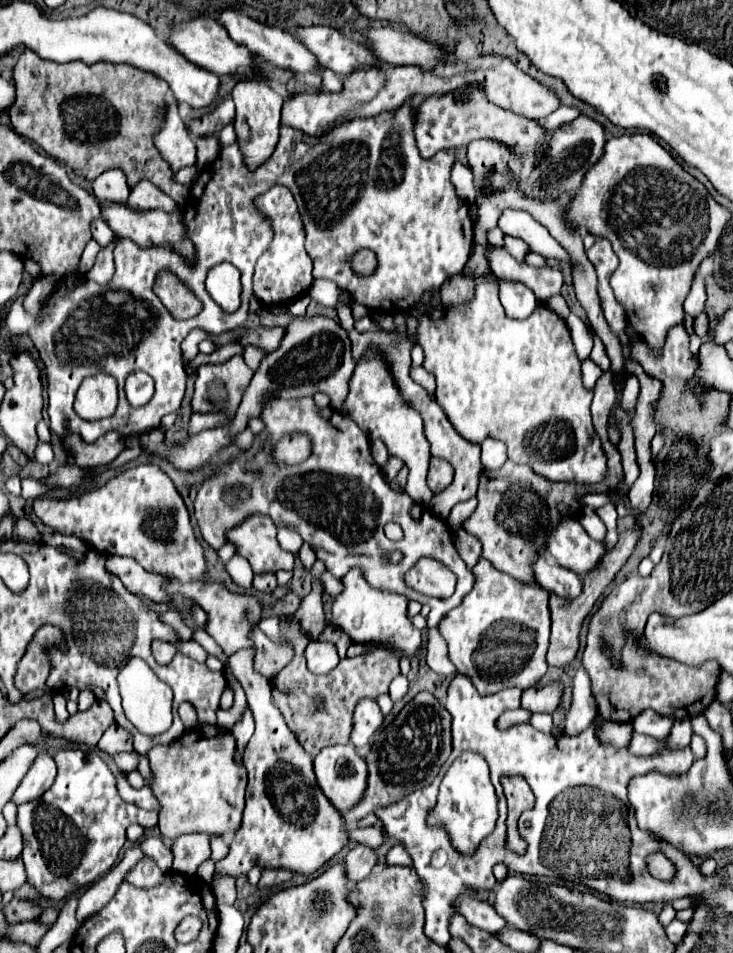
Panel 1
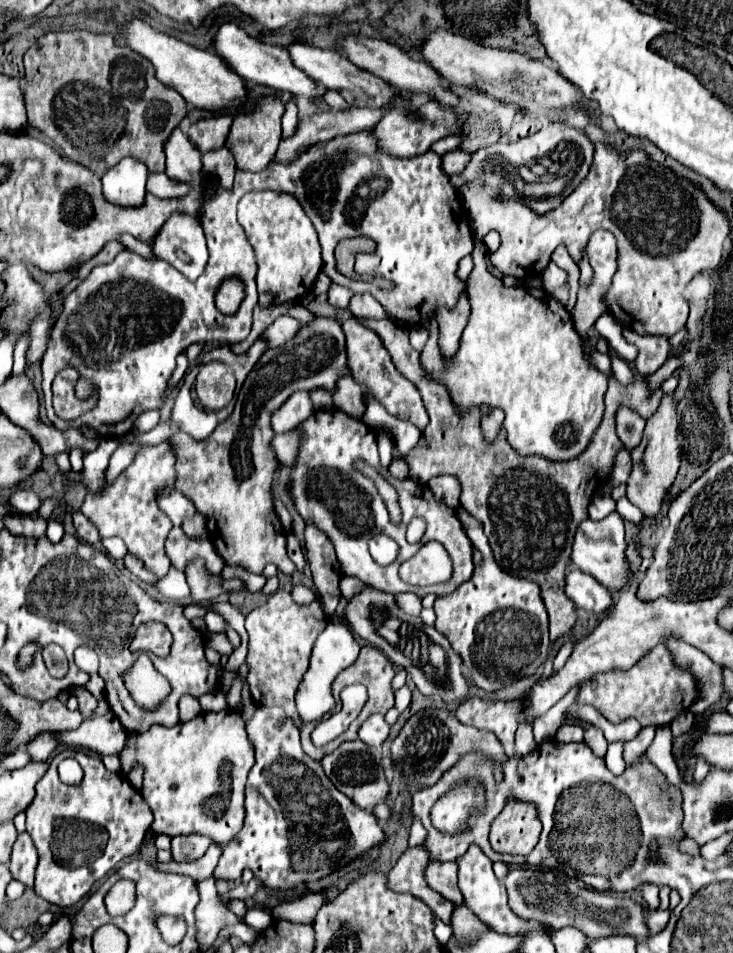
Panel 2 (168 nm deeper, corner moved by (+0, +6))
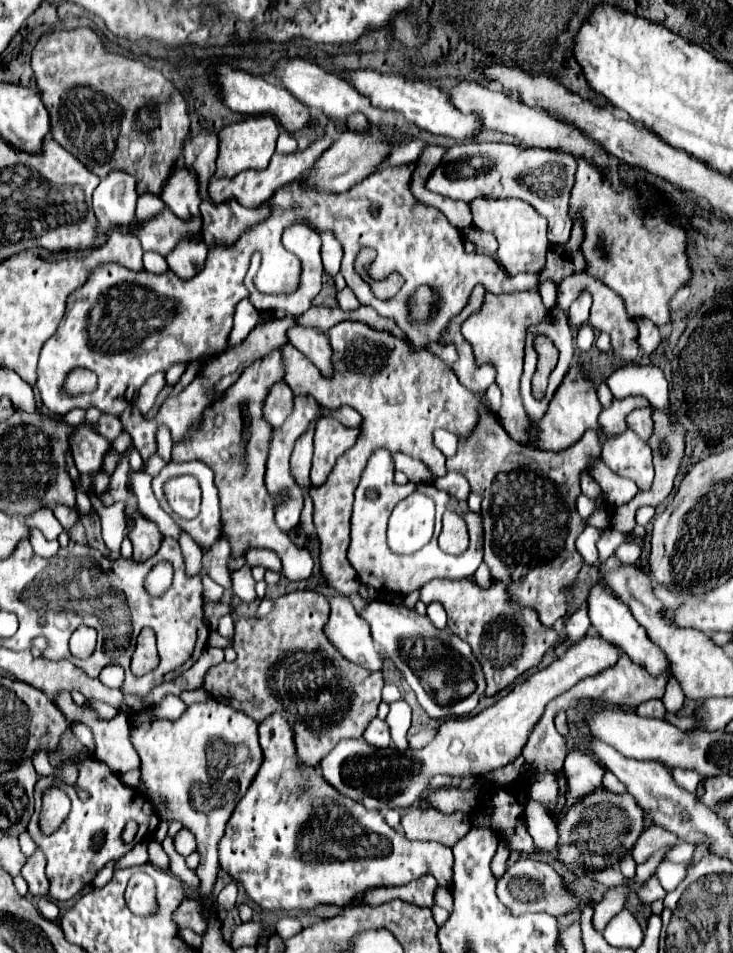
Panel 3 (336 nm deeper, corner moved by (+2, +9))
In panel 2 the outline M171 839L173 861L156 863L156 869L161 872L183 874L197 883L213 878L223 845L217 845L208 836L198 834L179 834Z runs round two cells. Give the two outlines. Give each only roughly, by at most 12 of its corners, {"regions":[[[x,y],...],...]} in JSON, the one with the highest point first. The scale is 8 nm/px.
{"regions":[[[179,834],[171,839],[175,862],[201,858],[213,844],[208,836]],[[213,843],[194,861],[156,863],[161,872],[199,883],[213,878],[223,845]]]}

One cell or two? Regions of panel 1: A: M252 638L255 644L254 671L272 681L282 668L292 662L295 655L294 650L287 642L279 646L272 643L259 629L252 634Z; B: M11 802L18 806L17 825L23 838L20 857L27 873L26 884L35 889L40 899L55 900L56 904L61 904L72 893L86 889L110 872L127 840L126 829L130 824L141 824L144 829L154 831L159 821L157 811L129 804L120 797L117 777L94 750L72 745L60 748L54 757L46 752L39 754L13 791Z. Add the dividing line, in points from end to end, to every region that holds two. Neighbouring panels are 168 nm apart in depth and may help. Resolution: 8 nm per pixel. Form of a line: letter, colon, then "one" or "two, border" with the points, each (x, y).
A: one
B: two, border (53, 757), (56, 774), (52, 784), (39, 797), (17, 805)

